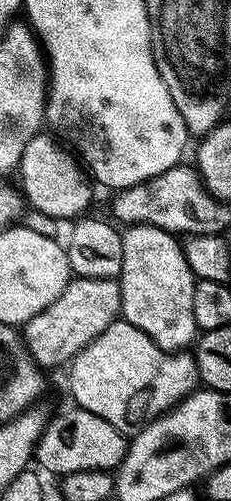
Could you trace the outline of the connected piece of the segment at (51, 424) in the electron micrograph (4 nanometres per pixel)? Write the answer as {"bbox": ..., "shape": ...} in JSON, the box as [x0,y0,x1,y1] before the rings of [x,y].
{"bbox":[34,408,128,476],"shape":[[[73,408],[74,410],[66,410],[63,414],[58,414],[49,419],[44,428],[44,432],[38,441],[38,447],[34,449],[34,458],[37,465],[43,471],[47,470],[50,474],[61,476],[68,472],[84,472],[85,470],[108,470],[117,471],[118,465],[124,460],[128,438],[121,430],[117,430],[112,424],[108,424],[108,420],[104,420],[100,416],[96,416],[92,412],[81,408]]]}

